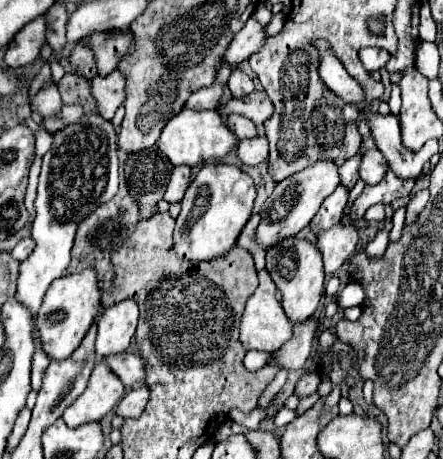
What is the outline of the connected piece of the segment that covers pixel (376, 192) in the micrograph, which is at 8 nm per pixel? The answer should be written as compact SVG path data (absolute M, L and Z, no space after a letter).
M389 169L382 182L364 186L364 192L352 204L352 218L362 218L374 204L390 204L396 198L408 196L414 187L413 179L402 180Z

